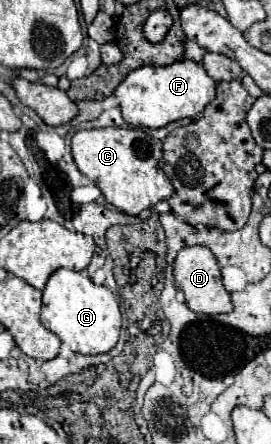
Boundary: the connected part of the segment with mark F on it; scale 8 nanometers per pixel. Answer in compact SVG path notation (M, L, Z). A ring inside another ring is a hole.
M184 59L166 67L144 65L136 71L130 71L114 89L114 95L120 101L122 117L128 125L158 129L172 121L196 117L198 113L202 113L210 103L210 97L214 97L214 89L216 81L206 75L204 67L200 63Z

